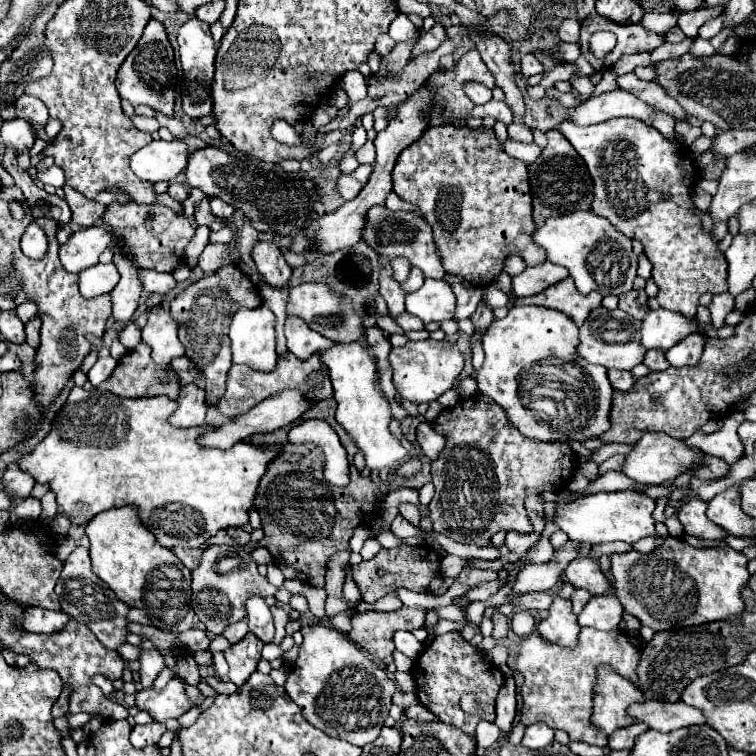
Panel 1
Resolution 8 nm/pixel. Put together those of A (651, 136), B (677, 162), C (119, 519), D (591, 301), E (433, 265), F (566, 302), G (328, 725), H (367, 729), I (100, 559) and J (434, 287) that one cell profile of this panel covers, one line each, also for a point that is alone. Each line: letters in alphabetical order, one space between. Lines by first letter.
A B
C I
D F
E
G H
J

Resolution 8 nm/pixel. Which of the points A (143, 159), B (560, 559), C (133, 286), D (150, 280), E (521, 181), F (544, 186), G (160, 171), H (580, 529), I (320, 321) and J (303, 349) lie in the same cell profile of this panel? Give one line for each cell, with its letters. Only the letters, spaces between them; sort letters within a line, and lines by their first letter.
A G
B
C
D
E
F
H
I
J

